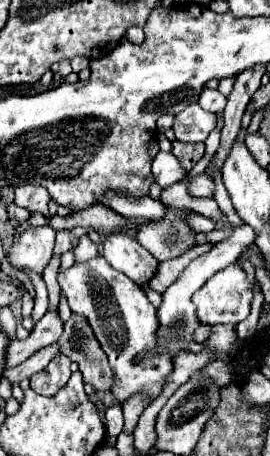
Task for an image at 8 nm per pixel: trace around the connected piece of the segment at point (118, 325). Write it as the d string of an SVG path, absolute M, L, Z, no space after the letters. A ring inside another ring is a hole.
M104 256L94 260L74 264L66 272L58 272L58 284L72 308L72 312L88 318L96 340L108 356L110 368L114 372L112 380L112 396L118 404L124 404L134 394L144 394L146 406L156 400L168 376L174 370L174 358L168 352L160 354L160 344L156 340L158 332L158 316L156 308L150 304L146 294L138 284L134 284L128 276L110 268ZM156 350L156 356L152 352ZM140 354L146 358L138 360Z

